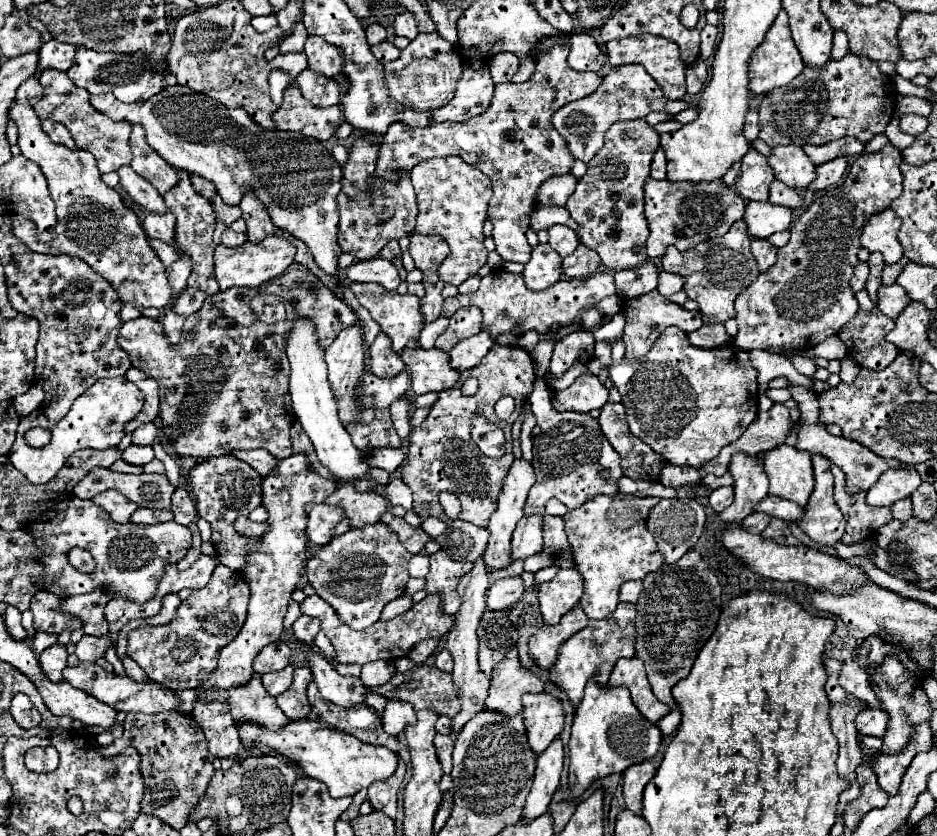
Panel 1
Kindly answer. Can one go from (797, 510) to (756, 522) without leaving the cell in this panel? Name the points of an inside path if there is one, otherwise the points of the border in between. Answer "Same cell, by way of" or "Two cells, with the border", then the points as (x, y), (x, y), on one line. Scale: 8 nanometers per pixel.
Two cells, with the border (756, 510), (763, 513), (767, 513), (767, 515), (770, 515), (772, 518)

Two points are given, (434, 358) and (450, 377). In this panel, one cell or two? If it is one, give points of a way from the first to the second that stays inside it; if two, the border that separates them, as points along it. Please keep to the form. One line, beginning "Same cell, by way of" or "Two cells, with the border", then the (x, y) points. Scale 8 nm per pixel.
Same cell, by way of (440, 368)

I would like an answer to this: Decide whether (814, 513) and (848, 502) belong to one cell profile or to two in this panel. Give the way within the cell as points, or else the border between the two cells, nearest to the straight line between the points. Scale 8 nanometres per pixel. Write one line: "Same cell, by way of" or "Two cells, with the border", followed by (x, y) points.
Two cells, with the border (832, 464), (834, 500), (846, 519), (845, 534), (841, 542)

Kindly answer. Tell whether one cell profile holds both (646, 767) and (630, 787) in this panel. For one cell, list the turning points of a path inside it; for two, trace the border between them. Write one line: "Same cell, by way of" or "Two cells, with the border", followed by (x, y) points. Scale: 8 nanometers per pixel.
Same cell, by way of (642, 780)

